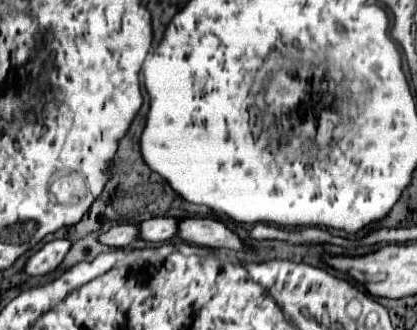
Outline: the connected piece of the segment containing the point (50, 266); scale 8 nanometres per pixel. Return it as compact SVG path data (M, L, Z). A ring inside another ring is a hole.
M56 239L46 243L40 251L36 251L24 265L24 273L26 275L46 275L50 271L54 271L60 261L64 259L64 255L70 249L70 241L68 239Z

